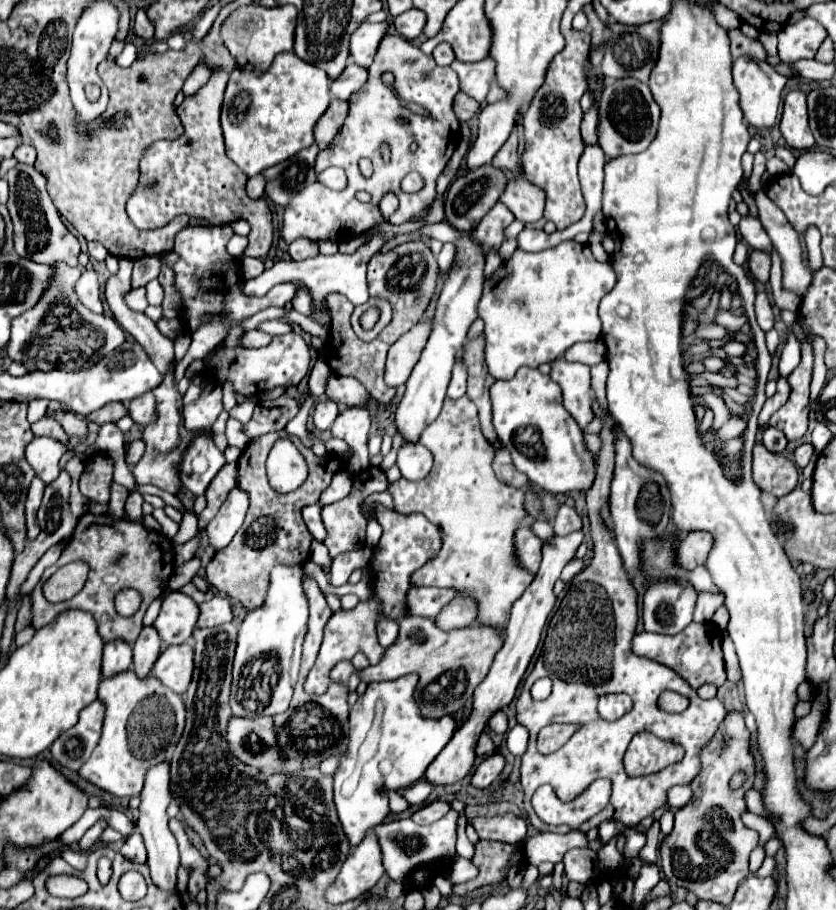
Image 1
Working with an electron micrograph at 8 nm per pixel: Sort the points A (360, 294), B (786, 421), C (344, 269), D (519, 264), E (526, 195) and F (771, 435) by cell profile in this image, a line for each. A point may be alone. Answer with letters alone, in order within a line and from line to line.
A C
B
D
E
F

